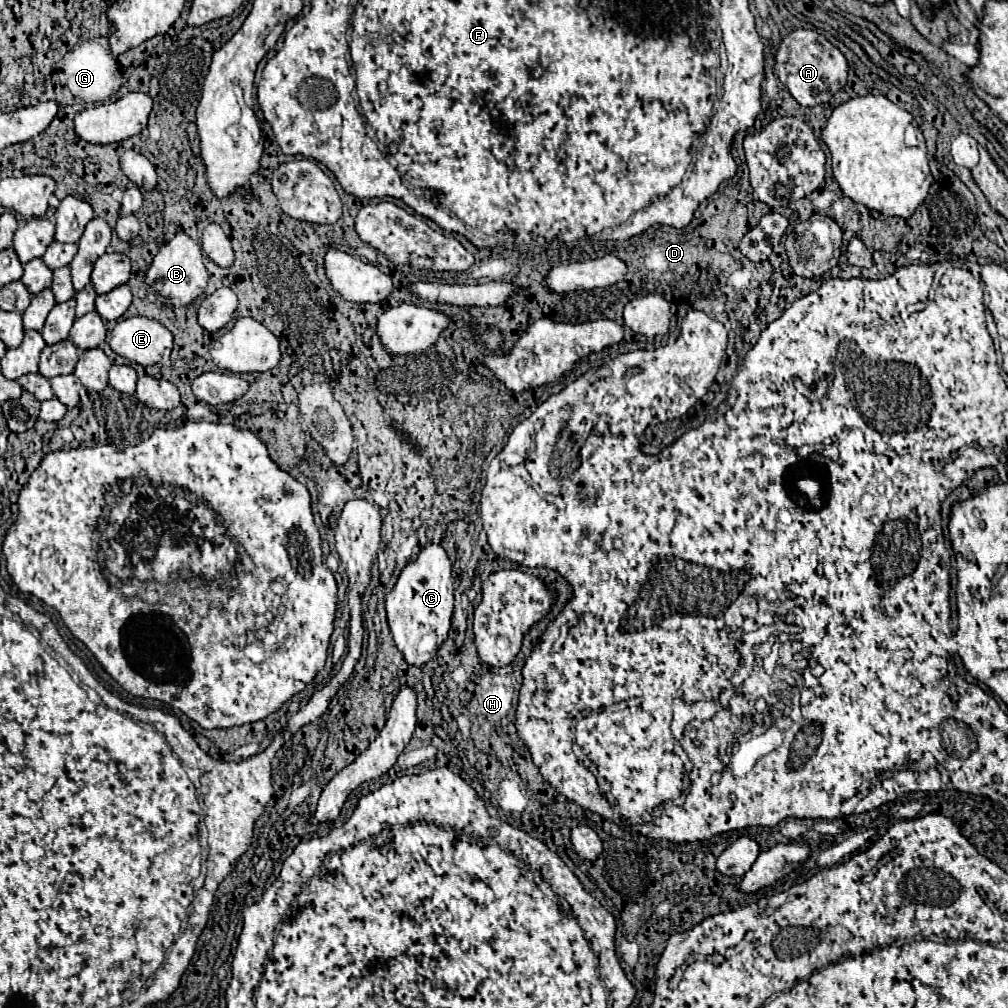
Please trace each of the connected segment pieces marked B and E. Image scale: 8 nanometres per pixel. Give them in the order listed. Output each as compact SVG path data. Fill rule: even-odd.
M178 234L170 242L162 244L158 254L152 260L150 270L146 272L146 280L156 292L166 296L168 304L172 304L172 306L188 306L192 300L196 300L200 294L204 294L204 290L208 286L208 270L204 266L200 244L194 242L186 234Z
M124 318L116 324L110 338L110 348L142 366L162 362L170 356L174 336L166 326L152 318Z

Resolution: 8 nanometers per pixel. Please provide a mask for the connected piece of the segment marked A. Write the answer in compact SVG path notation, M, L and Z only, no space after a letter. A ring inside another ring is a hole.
M798 28L790 32L776 52L776 74L780 82L790 90L800 106L816 106L828 102L844 84L848 76L848 64L844 54L832 46L820 32Z

